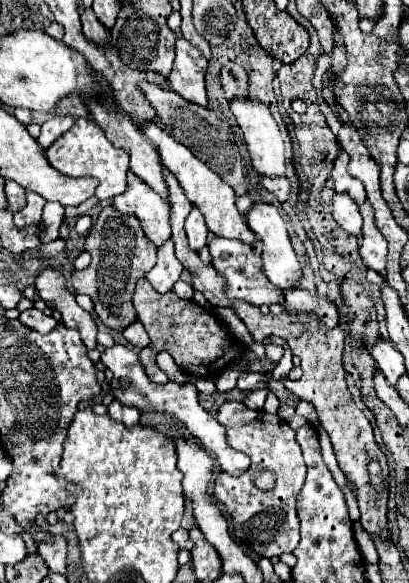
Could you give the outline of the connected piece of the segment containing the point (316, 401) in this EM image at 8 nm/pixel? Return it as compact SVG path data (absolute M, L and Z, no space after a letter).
M238 301L238 305L230 307L238 319L242 319L242 323L248 327L248 331L252 333L254 341L262 341L270 335L282 337L294 355L298 355L302 359L302 379L300 381L286 381L286 389L290 389L298 399L304 399L308 403L312 403L320 415L320 423L326 429L328 437L332 439L332 447L338 459L340 469L344 471L344 475L350 479L350 483L356 487L356 499L358 499L358 507L362 513L362 529L368 535L376 535L380 539L388 539L388 523L386 523L386 491L378 493L372 485L370 485L370 473L366 469L366 461L370 461L370 457L374 457L380 465L382 465L382 475L384 475L384 483L388 483L388 463L384 453L380 451L378 443L374 441L374 433L372 433L372 425L370 421L364 417L364 413L356 413L352 395L346 387L346 379L344 379L344 367L342 367L342 351L344 351L344 331L342 327L334 327L330 331L320 331L320 321L314 315L290 315L286 311L282 311L280 315L262 315L258 307L254 305L246 305L246 301Z

